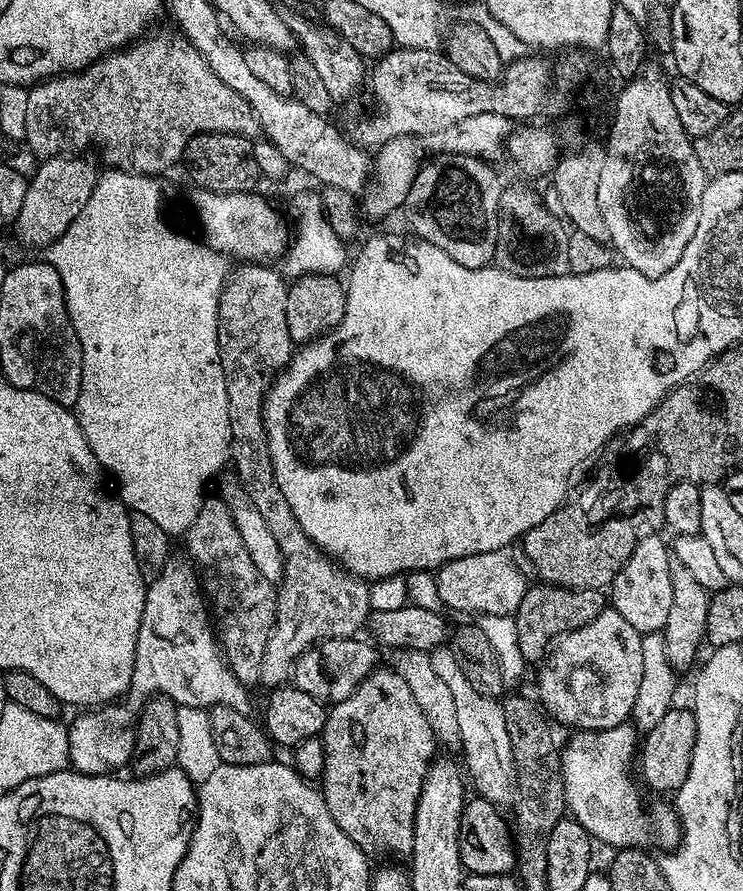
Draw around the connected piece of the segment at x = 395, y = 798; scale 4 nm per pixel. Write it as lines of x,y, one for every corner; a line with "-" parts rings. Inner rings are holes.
399,671
371,672
350,698
332,704
327,709
322,739
326,746
322,795
334,822
338,822
340,829
359,848
385,848
396,856
411,857
416,842
416,807
422,786
438,756
438,737

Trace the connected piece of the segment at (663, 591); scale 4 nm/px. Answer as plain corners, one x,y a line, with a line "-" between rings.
644,536
610,585
610,602
613,609
622,614
622,618
641,636
663,631
672,606
672,556
669,547
667,550
659,536

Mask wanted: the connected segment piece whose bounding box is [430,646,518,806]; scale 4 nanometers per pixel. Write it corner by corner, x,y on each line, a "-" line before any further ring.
441,646
435,648
433,652
431,652
431,658
434,662
434,670
435,672
442,677
442,682
446,682
446,686
450,686
450,692
454,694
455,706
458,710
458,728
460,730
460,744
462,745
462,749
464,748
464,760
468,763
468,772
467,775
470,777
472,775
472,780
476,783
476,792
479,793
481,797
484,797
489,802
494,804
495,806
503,806
502,804
506,803
511,796
515,797
517,795
518,789
516,786
516,767
514,766
514,758
512,757
512,747
510,746
510,734
508,733
508,727
506,726
506,714
504,713
503,703
499,699
493,698
491,696
484,696
482,693
479,693
478,690
475,689
474,685
471,684
471,680
468,677
466,670
464,669
463,664
461,663
461,658
451,647

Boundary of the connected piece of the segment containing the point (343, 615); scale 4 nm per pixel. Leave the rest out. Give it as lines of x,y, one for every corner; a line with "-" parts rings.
252,262
247,266
240,266
237,272
235,269
234,275
225,283
218,310
218,350
226,378
226,398
232,431
230,460
231,463
236,463
234,474
239,477
246,494
250,494
250,502
254,502
258,514
262,514
266,526
270,526
270,531
278,542
278,550
282,550
284,555
284,579
280,581
276,594
276,621
266,644
266,655
262,658
260,675
261,685
284,686
293,679
298,661
309,648
316,647
323,640
355,637
359,633
356,631
363,624
365,627
369,623
370,609
373,605
371,606
372,596
368,593
369,585
353,572
347,572
340,567
310,539
306,530
302,530
298,518
294,518
294,510
290,510
290,502
286,502
286,494
282,494
276,481
268,435
264,429
264,395
268,393
268,388
280,375
280,371
292,361
294,345
290,338
290,326
286,326
288,284
285,277
272,268
275,267

